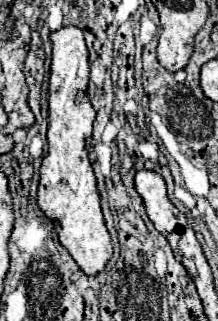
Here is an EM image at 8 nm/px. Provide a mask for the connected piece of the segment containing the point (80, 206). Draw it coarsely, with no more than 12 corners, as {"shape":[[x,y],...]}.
{"shape":[[84,33],[50,35],[38,207],[86,275],[112,257],[88,161]]}

